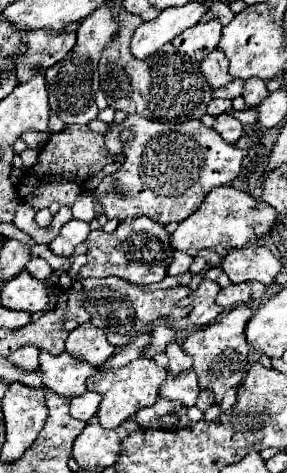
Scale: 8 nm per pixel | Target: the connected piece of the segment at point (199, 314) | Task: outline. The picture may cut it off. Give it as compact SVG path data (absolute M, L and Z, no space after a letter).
M203 280L199 288L191 294L193 296L193 310L189 312L189 320L197 326L207 326L211 324L221 312L223 306L215 304L215 296L219 292L219 284L211 280Z

